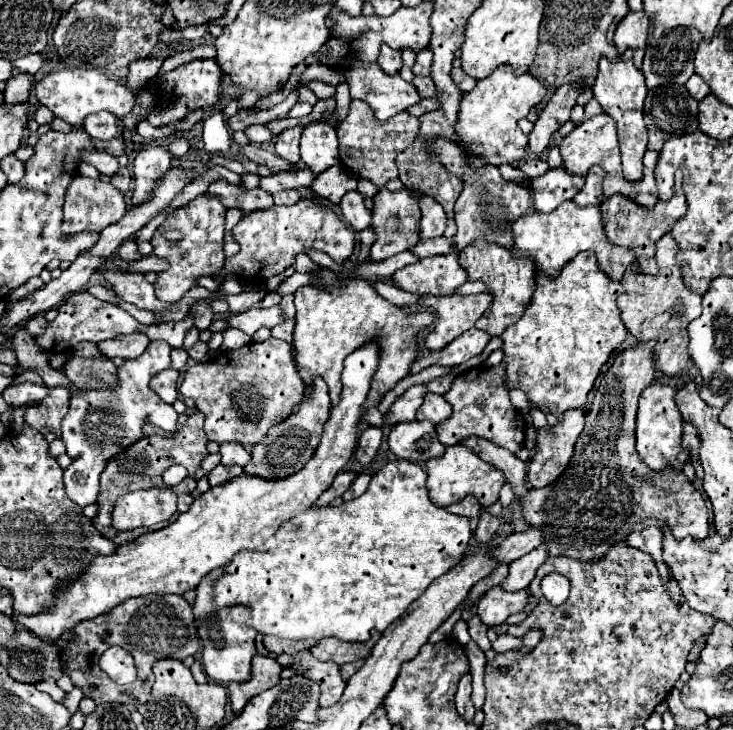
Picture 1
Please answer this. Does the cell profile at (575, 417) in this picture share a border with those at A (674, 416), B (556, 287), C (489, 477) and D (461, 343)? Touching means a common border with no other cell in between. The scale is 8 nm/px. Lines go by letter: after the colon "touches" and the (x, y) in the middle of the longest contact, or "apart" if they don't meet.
A: apart
B: touches (571, 408)
C: apart
D: apart

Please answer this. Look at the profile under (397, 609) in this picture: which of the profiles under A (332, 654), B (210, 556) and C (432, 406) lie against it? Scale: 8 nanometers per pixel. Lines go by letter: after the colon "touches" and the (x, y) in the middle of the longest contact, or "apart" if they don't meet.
A: touches (350, 641)
B: touches (268, 538)
C: apart

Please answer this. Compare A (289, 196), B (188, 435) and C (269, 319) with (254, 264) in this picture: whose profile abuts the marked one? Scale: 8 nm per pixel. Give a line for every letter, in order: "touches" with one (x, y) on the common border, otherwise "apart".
A: touches (288, 204)
B: apart
C: apart

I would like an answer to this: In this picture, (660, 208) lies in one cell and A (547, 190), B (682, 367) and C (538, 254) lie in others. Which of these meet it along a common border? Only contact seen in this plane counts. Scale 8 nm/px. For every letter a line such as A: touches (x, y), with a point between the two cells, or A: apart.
A: touches (581, 187)
B: touches (655, 259)
C: touches (604, 227)

